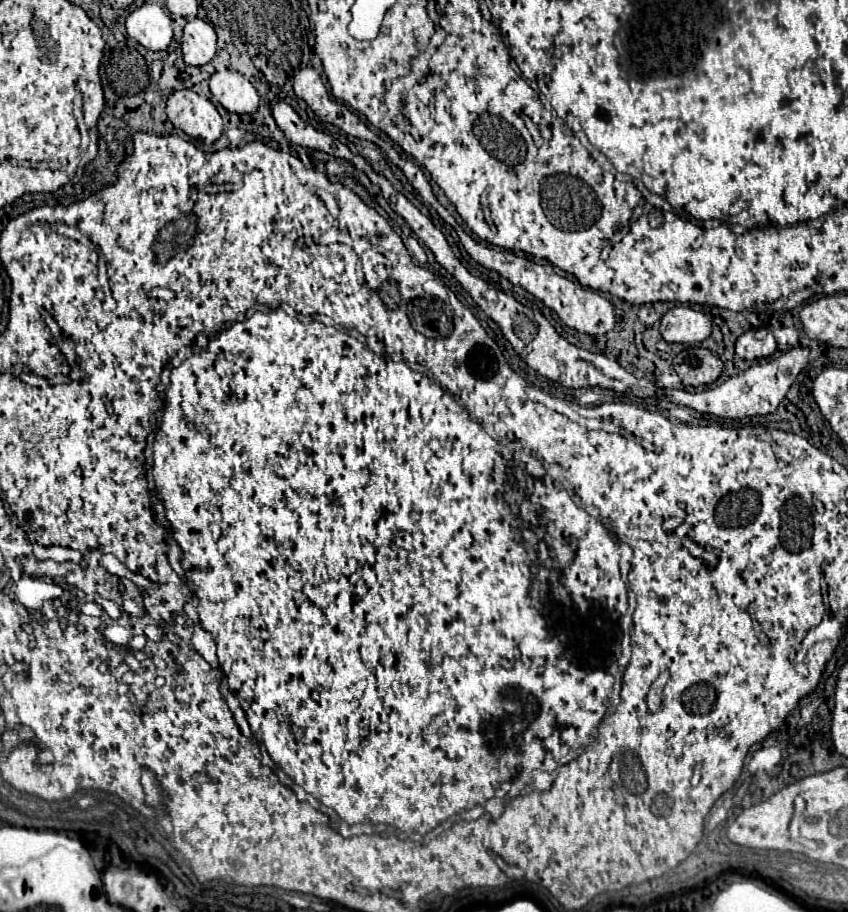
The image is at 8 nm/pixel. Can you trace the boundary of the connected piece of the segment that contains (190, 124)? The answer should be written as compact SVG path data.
M192 89L174 91L166 103L168 119L186 135L212 145L222 135L222 117L216 107Z

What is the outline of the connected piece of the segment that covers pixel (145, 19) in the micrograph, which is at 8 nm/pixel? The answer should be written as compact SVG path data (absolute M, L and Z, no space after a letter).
M144 3L126 17L128 35L142 47L162 51L172 41L172 19L156 3Z

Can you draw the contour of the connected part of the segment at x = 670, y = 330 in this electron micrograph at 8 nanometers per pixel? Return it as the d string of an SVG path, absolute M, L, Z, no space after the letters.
M676 305L660 321L660 333L668 343L702 343L710 337L712 321L690 307Z

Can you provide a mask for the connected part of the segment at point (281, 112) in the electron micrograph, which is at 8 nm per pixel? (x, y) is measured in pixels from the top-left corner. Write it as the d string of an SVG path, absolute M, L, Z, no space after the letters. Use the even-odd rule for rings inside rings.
M278 101L278 103L272 107L272 115L274 115L278 127L284 131L284 135L286 135L294 145L302 145L302 147L310 147L310 149L320 149L320 151L326 151L326 153L330 153L330 155L336 153L334 139L332 139L328 133L318 131L318 129L314 129L310 123L302 121L302 119L298 117L298 113L296 113L290 105Z

